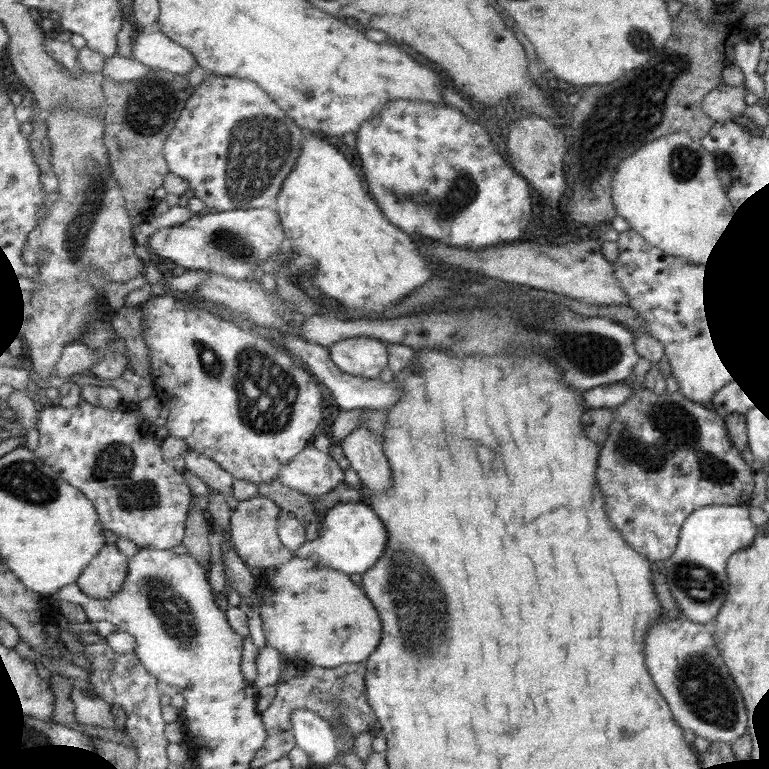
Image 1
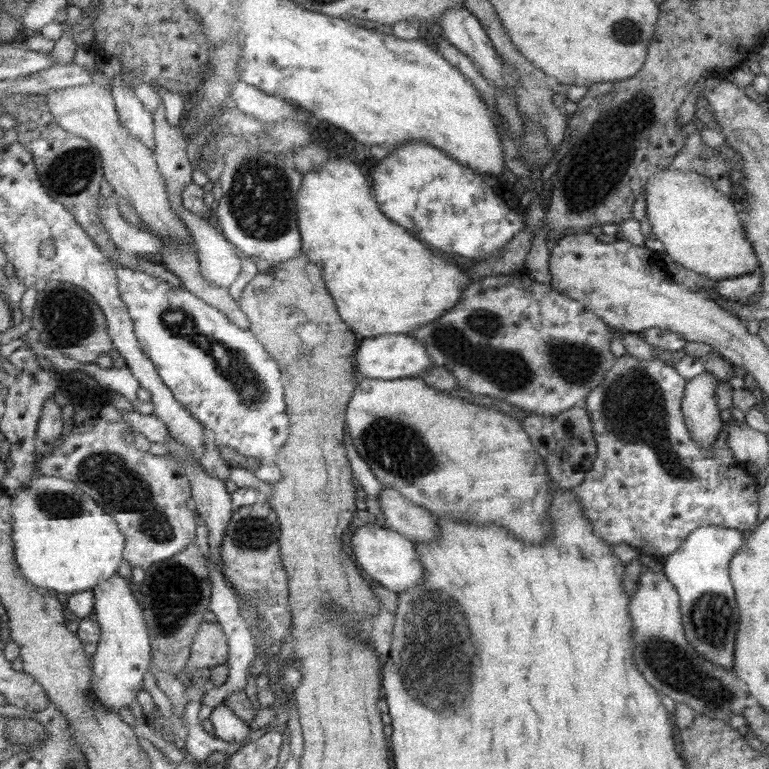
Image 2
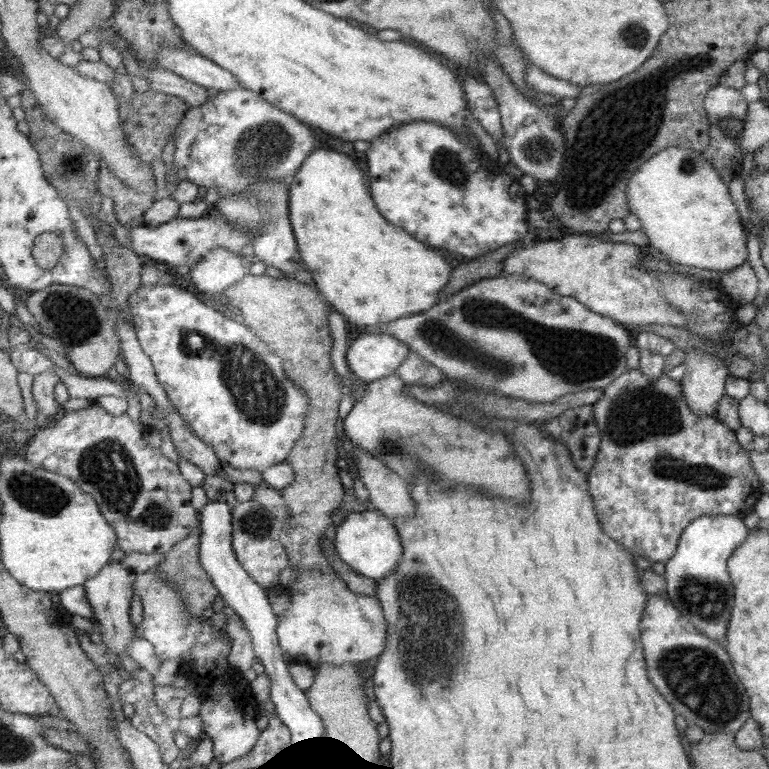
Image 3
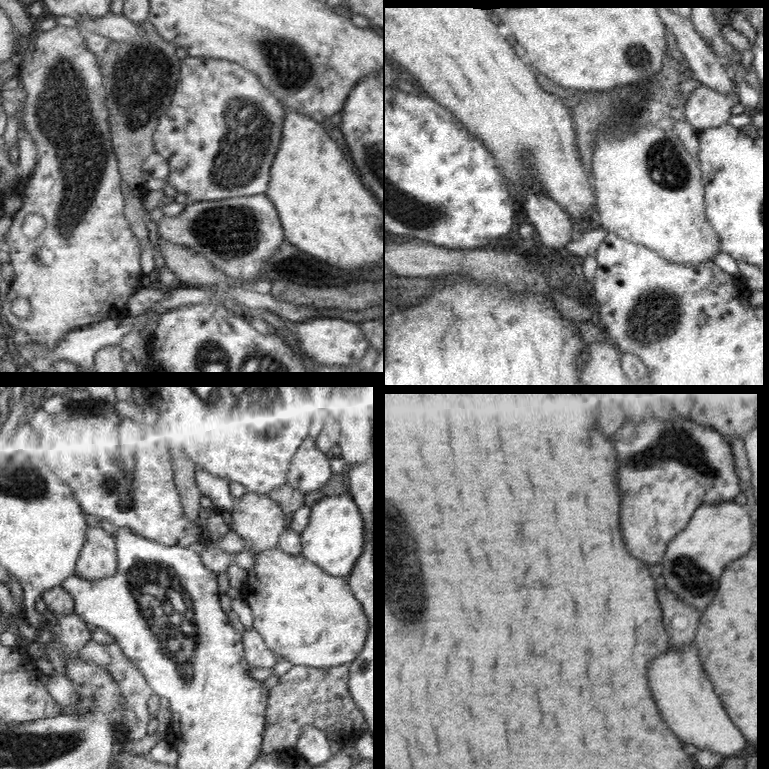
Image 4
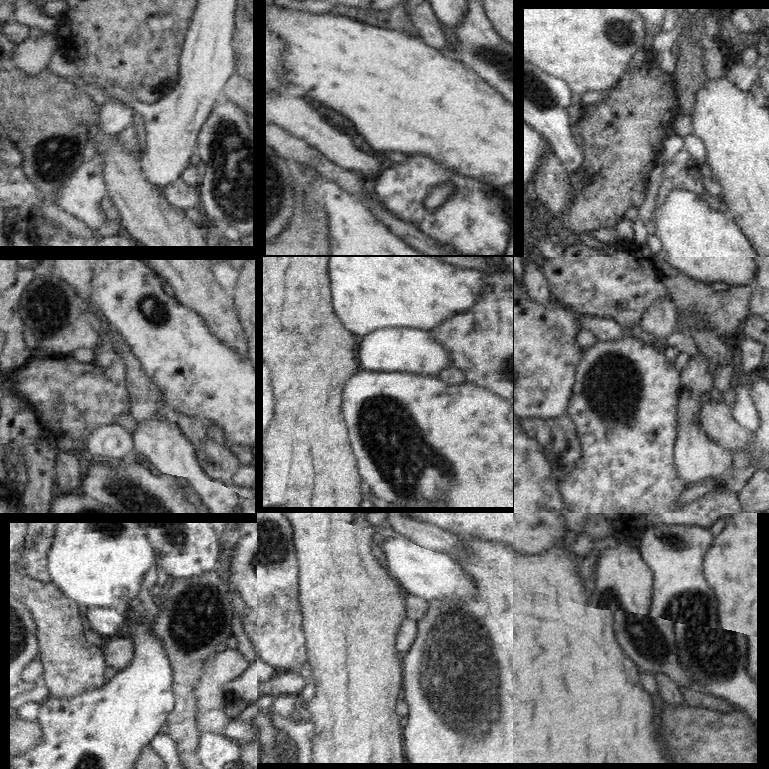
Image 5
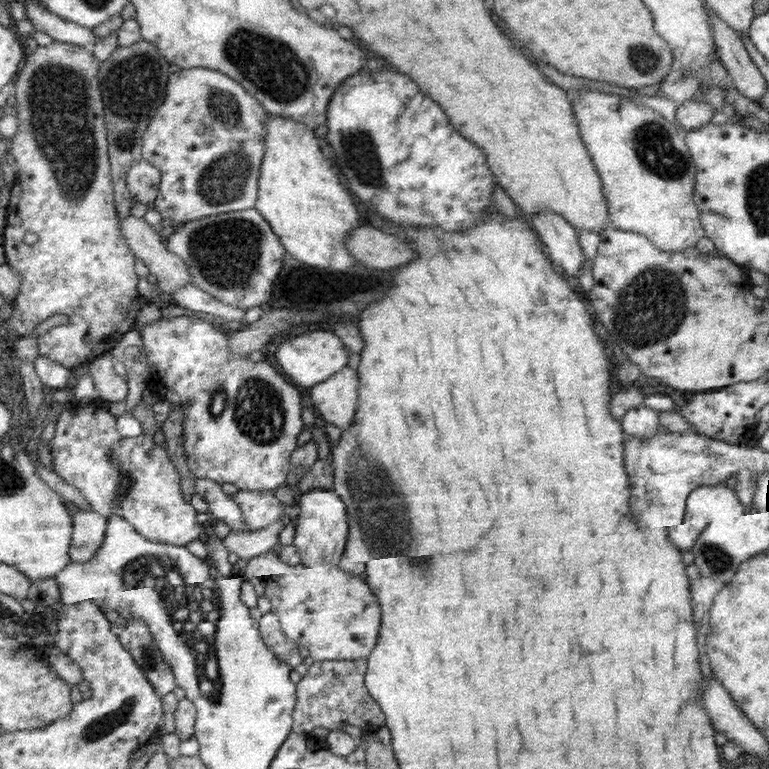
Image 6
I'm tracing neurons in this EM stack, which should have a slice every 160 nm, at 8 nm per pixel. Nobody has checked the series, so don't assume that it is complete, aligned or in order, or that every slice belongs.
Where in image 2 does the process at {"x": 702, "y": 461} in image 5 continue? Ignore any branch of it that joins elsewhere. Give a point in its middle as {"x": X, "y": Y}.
{"x": 704, "y": 420}

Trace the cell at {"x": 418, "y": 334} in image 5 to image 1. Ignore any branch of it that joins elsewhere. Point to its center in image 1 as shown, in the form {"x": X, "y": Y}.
{"x": 367, "y": 357}

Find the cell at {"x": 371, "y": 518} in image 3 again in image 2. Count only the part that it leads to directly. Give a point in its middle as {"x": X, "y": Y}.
{"x": 390, "y": 557}

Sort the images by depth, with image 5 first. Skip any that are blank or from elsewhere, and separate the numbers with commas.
5, 2, 3, 1, 4, 6

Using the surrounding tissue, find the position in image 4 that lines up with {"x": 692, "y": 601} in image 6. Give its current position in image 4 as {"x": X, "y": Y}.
{"x": 671, "y": 612}

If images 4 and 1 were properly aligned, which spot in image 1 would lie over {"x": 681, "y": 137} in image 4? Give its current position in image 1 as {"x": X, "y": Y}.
{"x": 693, "y": 129}

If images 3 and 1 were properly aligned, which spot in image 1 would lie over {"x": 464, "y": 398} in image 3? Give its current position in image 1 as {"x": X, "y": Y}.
{"x": 464, "y": 398}

